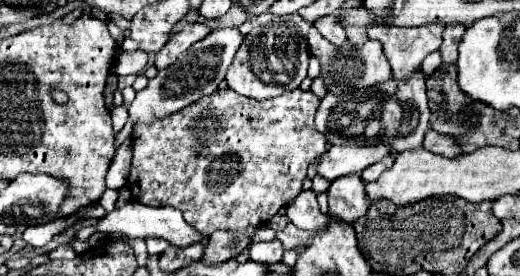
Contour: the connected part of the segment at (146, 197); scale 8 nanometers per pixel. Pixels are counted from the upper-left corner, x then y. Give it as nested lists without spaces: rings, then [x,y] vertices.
[[[222,89],[216,91],[212,95],[206,95],[202,99],[198,99],[194,105],[184,107],[178,113],[168,115],[162,121],[154,121],[150,125],[138,125],[132,133],[132,141],[134,141],[134,159],[132,159],[132,169],[130,169],[130,177],[128,177],[128,187],[132,191],[132,199],[144,205],[154,205],[154,207],[176,207],[182,211],[186,223],[190,223],[200,235],[210,235],[214,231],[236,231],[242,227],[262,227],[266,225],[284,205],[288,205],[290,201],[294,201],[300,193],[302,193],[302,181],[306,177],[306,169],[308,165],[326,151],[326,137],[314,127],[314,113],[320,105],[320,99],[312,93],[312,91],[302,91],[302,89],[294,89],[288,91],[280,97],[274,99],[266,99],[266,101],[256,101],[244,95],[238,95],[236,91]]]

